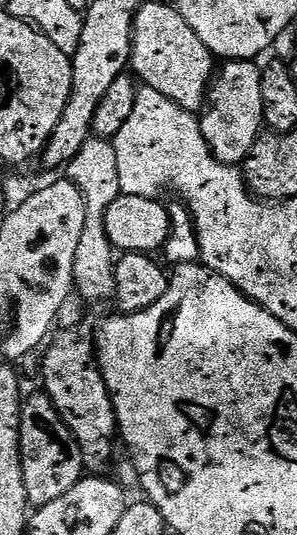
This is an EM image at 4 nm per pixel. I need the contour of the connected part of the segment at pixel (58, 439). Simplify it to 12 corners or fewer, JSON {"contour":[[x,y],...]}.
{"contour":[[45,393],[25,396],[18,432],[26,502],[84,477],[80,445]]}

